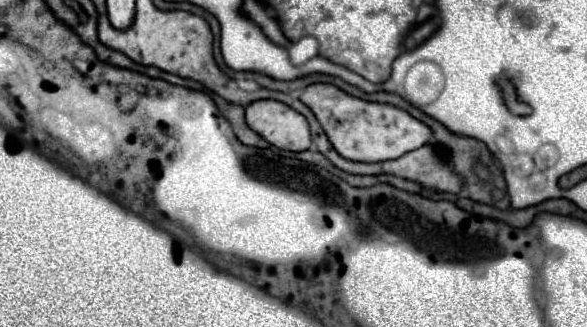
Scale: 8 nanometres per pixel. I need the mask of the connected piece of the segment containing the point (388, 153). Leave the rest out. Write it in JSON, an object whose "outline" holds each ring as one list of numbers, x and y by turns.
{"outline":[[313,83,303,89,301,101,315,113,323,131,327,133,335,151,351,161,389,161,399,159,403,153,423,147,431,139,431,129,411,117,407,111,383,105,383,103,369,103,357,97,347,95,335,85,327,83]]}

